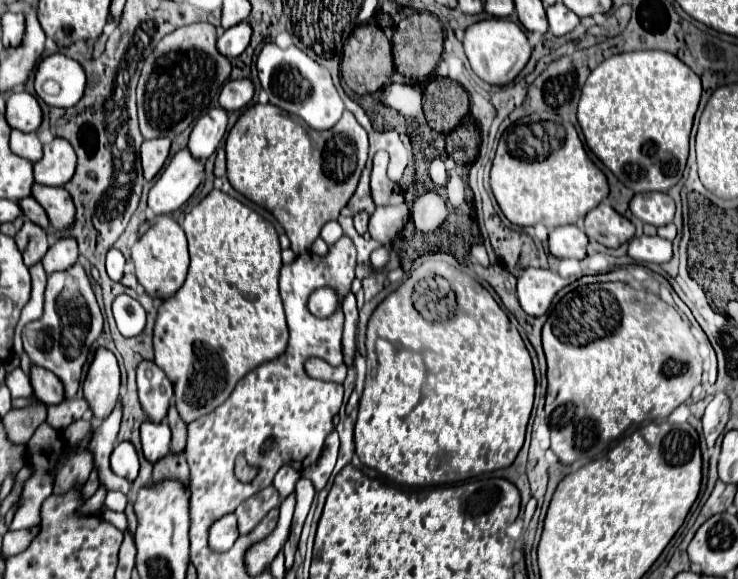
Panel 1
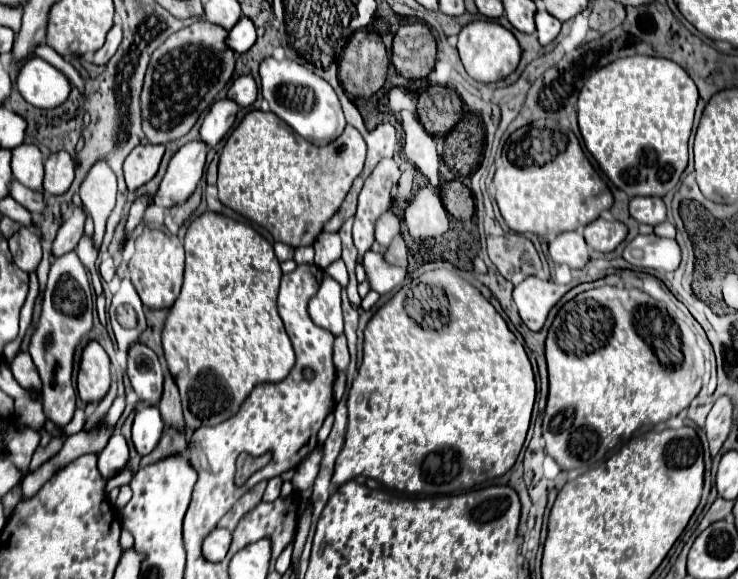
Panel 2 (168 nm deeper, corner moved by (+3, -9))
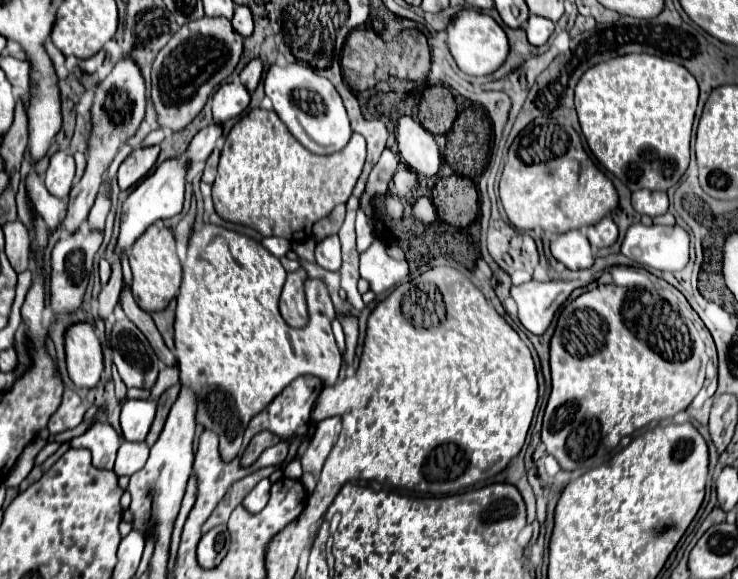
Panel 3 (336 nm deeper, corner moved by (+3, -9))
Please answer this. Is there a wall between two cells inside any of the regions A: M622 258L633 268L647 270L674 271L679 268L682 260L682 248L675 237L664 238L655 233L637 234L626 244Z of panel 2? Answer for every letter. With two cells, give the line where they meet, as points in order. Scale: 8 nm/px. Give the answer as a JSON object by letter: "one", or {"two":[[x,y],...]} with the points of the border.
{"A":"one"}

